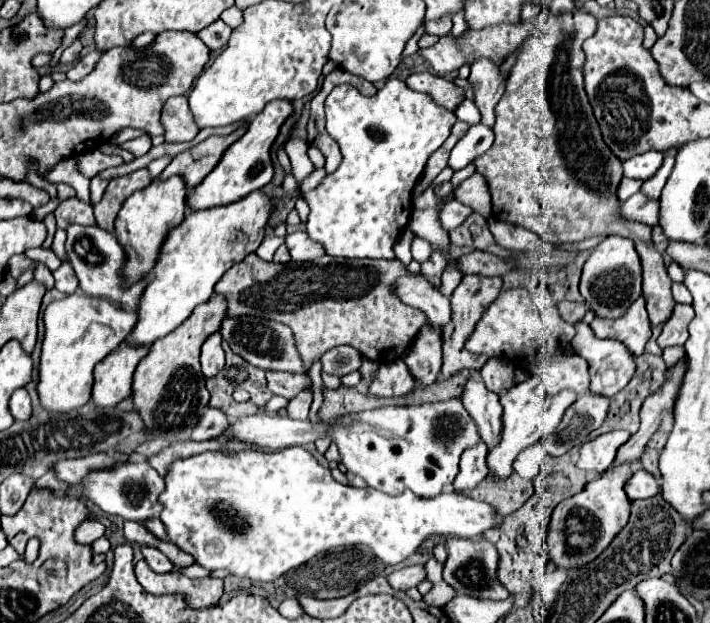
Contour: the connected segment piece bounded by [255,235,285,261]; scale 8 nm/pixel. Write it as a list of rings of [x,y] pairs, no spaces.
[[[271,235],[271,237],[267,237],[261,245],[259,245],[259,249],[255,251],[261,259],[265,259],[265,261],[271,261],[273,259],[273,253],[277,251],[277,247],[279,245],[283,245],[285,243],[285,237],[275,237],[275,235]]]

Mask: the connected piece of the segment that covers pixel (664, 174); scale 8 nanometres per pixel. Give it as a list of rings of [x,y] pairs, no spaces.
[[[675,149],[665,151],[663,165],[657,169],[657,173],[655,173],[653,177],[647,179],[647,181],[643,183],[643,187],[641,187],[641,189],[645,191],[645,195],[649,195],[649,197],[659,197],[659,195],[661,195],[661,189],[663,189],[669,173],[671,173],[671,169],[673,169],[673,157],[675,157]]]

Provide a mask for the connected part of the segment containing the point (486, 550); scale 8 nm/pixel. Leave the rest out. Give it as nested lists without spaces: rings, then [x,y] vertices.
[[[449,539],[447,541],[449,547],[449,557],[445,561],[443,567],[443,579],[457,591],[457,593],[465,593],[471,597],[479,597],[479,599],[505,599],[509,597],[509,591],[505,589],[505,585],[497,579],[497,565],[499,565],[499,553],[497,549],[481,539],[477,543],[469,541],[469,539]]]

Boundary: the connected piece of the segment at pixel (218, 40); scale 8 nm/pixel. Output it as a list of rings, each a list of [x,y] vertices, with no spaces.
[[[219,19],[219,21],[211,23],[209,27],[201,29],[201,33],[197,33],[197,35],[201,37],[201,41],[205,41],[205,43],[207,43],[207,47],[209,47],[209,49],[217,51],[217,49],[221,49],[221,47],[225,47],[225,45],[227,45],[229,35],[231,35],[231,27],[229,27],[229,25],[225,25],[225,23]]]

